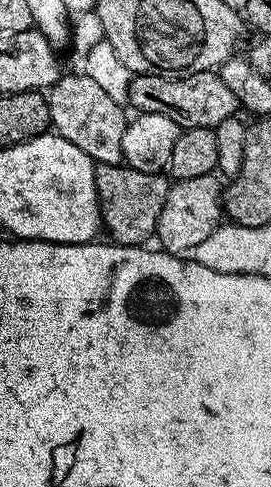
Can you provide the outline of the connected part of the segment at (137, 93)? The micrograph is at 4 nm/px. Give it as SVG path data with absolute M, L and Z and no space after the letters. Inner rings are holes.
M219 72L195 73L189 77L163 77L162 75L146 75L138 73L133 76L132 81L128 84L127 104L133 105L136 113L153 113L154 115L166 115L174 119L174 123L180 125L181 130L186 129L215 129L222 119L230 119L237 116L238 106L234 99L230 87L222 83Z

